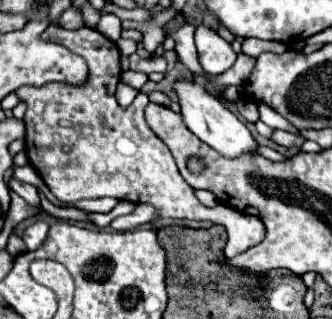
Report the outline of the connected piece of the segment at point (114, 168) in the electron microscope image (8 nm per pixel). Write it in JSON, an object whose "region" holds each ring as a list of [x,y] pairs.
{"region":[[[52,23],[44,33],[42,39],[54,41],[70,49],[72,53],[78,53],[86,59],[90,75],[88,83],[82,87],[72,87],[66,83],[48,83],[42,87],[20,87],[16,89],[16,95],[20,101],[26,103],[26,155],[42,181],[48,185],[52,195],[62,201],[80,201],[80,199],[98,199],[98,197],[114,197],[118,201],[128,203],[146,203],[156,209],[158,219],[190,219],[190,221],[210,221],[214,225],[222,225],[228,233],[228,243],[224,249],[226,257],[236,257],[238,253],[244,253],[248,247],[258,245],[258,241],[264,239],[264,223],[248,213],[238,211],[236,207],[228,207],[218,203],[216,207],[202,207],[202,203],[196,199],[194,189],[182,179],[178,173],[178,167],[174,165],[174,157],[170,157],[170,151],[154,133],[150,133],[150,127],[144,121],[144,109],[150,103],[148,94],[138,95],[130,107],[120,107],[114,91],[120,81],[120,51],[118,47],[106,39],[96,29],[84,27],[78,31],[66,31]]]}

